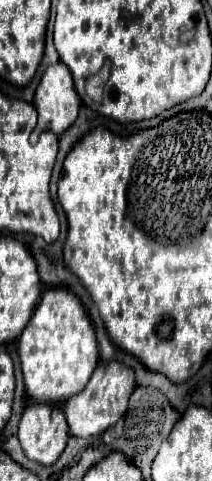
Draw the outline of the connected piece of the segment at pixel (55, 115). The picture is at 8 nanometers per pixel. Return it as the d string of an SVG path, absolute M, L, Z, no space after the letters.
M63 62L49 66L39 82L37 92L35 92L35 110L39 114L39 122L37 122L39 130L51 130L53 134L61 136L77 120L79 106L81 106L81 98L73 88L73 76L67 70L67 66Z

